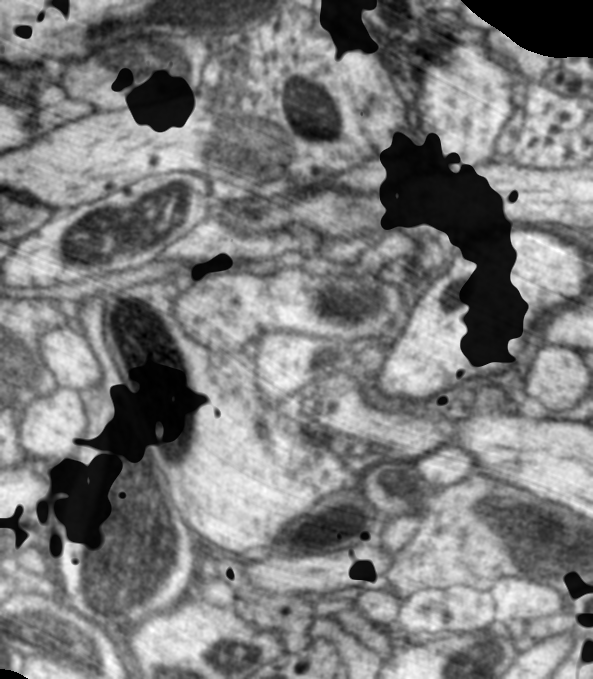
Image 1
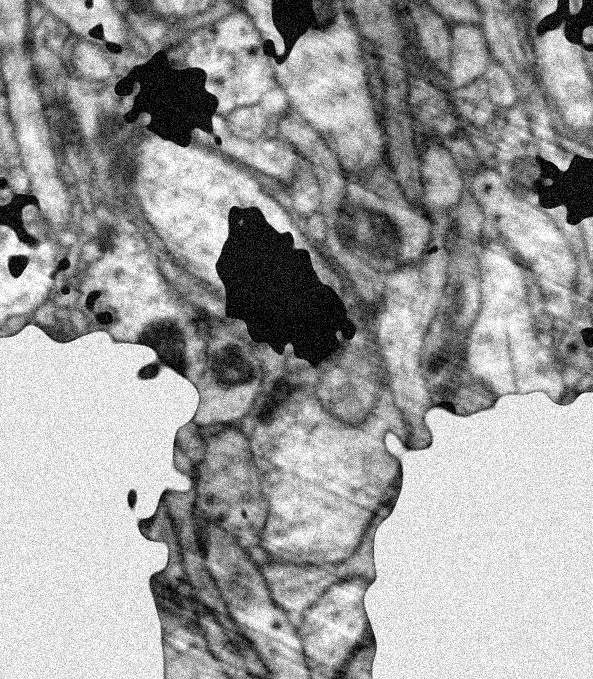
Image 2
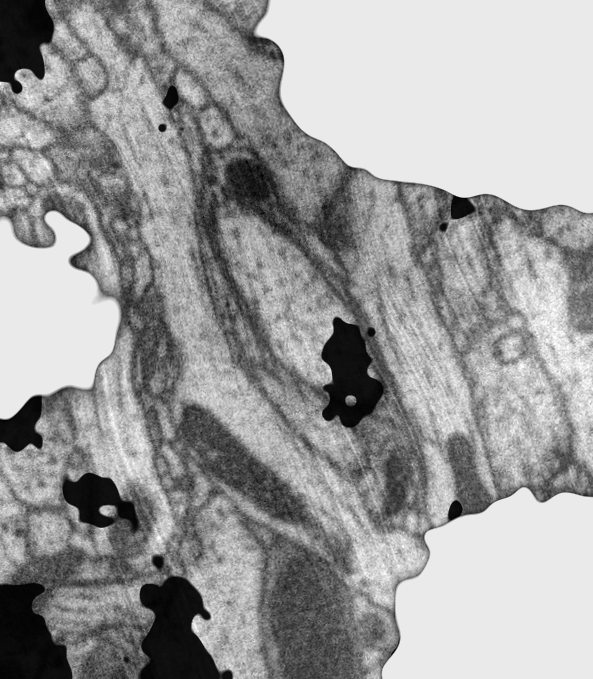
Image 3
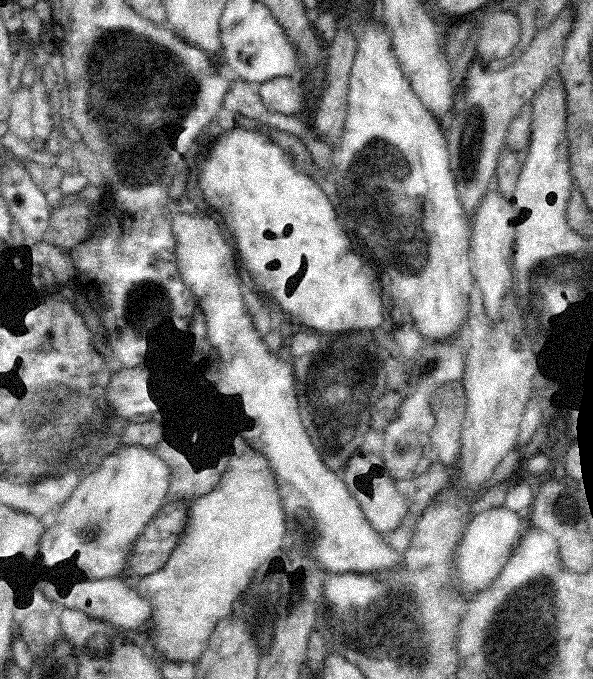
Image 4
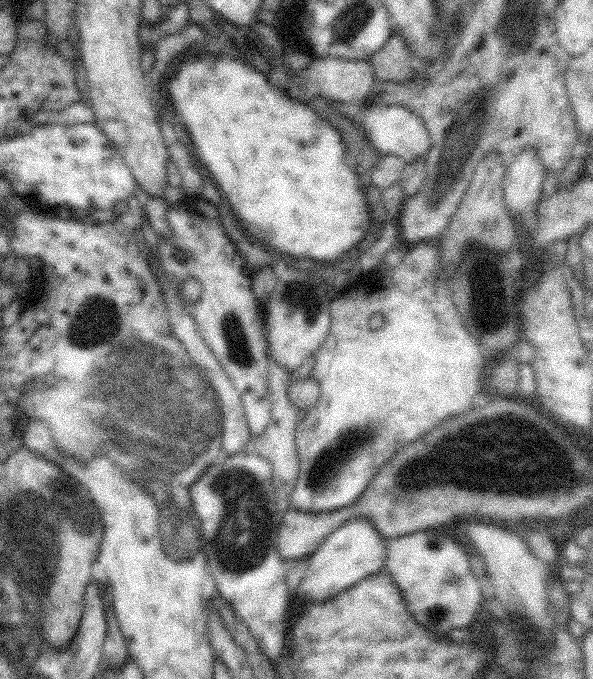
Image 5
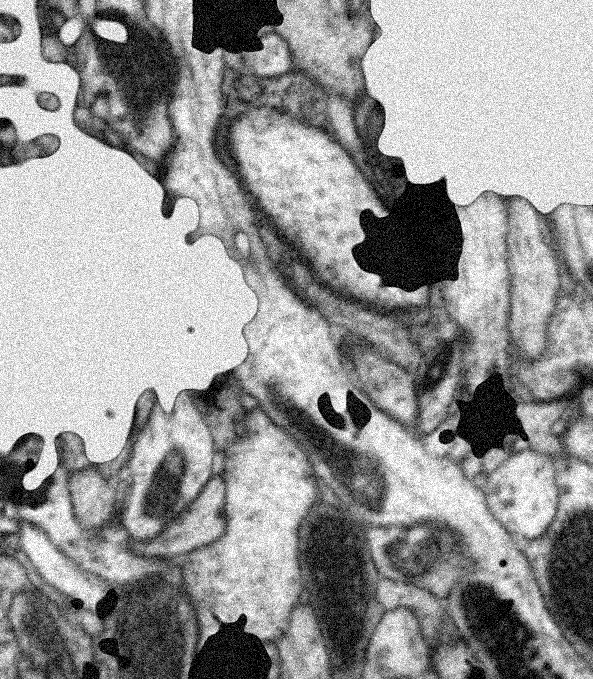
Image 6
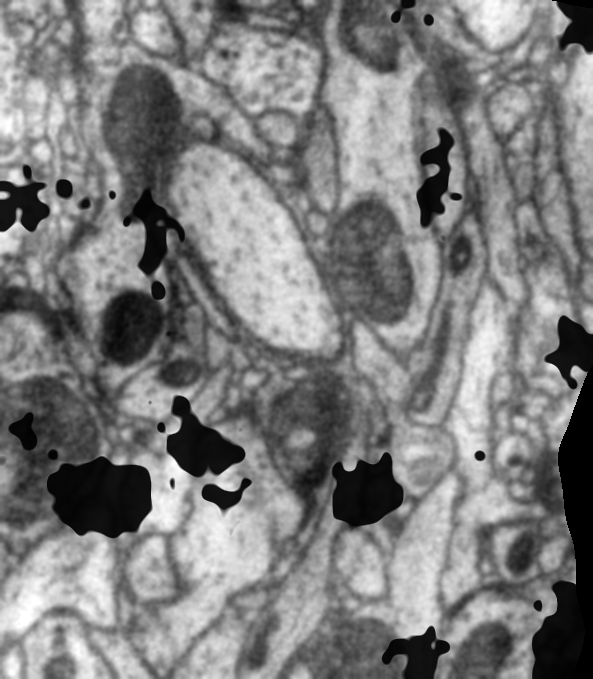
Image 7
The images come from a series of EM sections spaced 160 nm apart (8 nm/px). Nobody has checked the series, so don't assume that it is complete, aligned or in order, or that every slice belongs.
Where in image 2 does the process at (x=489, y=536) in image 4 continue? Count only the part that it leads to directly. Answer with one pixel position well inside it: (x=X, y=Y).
(x=503, y=352)

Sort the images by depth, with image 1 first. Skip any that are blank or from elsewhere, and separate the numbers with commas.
1, 5, 2, 7, 4, 6, 3

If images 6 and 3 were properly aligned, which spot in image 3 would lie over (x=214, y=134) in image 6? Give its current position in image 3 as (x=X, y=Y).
(x=180, y=197)

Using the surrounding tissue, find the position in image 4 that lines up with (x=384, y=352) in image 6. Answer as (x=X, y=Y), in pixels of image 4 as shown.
(x=346, y=404)

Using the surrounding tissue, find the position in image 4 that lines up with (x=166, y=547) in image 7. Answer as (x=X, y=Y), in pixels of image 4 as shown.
(x=206, y=512)

